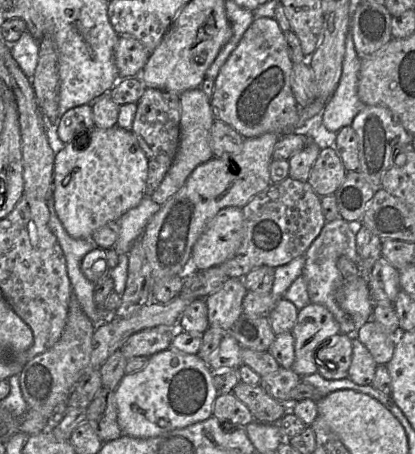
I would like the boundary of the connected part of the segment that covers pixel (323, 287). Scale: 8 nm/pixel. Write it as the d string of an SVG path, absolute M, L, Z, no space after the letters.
M338 218L325 223L319 235L306 250L303 275L306 278L309 299L311 303L326 307L339 323L340 332L355 335L356 328L349 315L340 307L336 300L336 291L345 280L337 267L337 260L341 256L350 256L350 260L358 263L356 250L356 225Z

